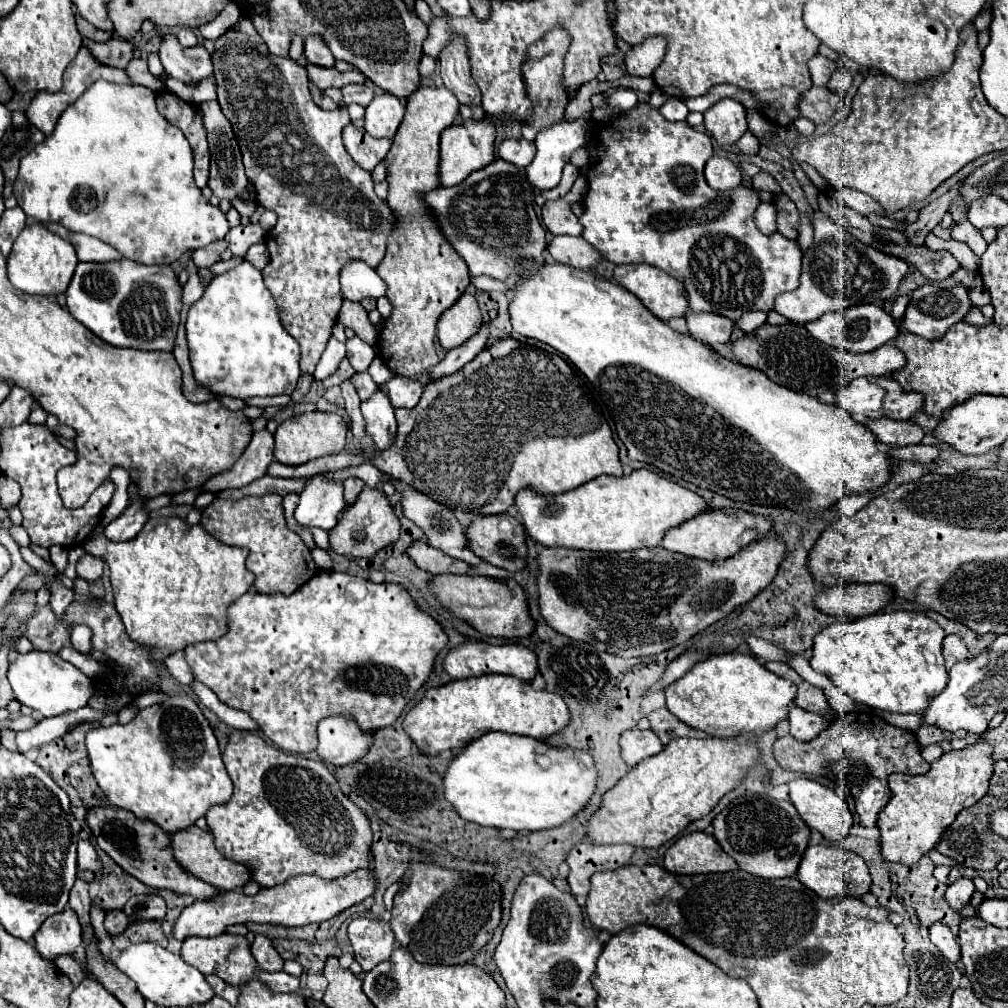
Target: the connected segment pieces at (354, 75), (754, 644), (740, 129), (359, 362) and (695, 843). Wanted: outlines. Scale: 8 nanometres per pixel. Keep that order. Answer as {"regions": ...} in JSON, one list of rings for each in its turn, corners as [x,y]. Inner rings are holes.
{"regions":[[[[305,65],[309,79],[319,87],[319,89],[329,89],[329,87],[345,87],[349,83],[365,83],[365,75],[357,69],[341,73],[335,67],[317,67],[317,65]]],[[[752,635],[747,637],[746,641],[754,655],[762,657],[766,661],[787,663],[786,652],[779,649],[772,643]]],[[[721,99],[705,111],[705,129],[719,145],[733,145],[747,131],[747,113],[735,99]]],[[[359,337],[347,339],[347,359],[351,363],[351,367],[355,369],[355,373],[367,371],[367,367],[371,365],[371,361],[377,357],[375,349],[371,345],[367,345],[365,341],[361,341]]],[[[689,833],[679,837],[665,853],[663,867],[677,875],[735,871],[737,863],[723,853],[713,835]]]]}

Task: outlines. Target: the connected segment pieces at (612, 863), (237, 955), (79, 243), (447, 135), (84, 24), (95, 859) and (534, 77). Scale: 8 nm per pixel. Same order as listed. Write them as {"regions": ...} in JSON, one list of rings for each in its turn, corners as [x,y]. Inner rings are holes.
{"regions":[[[[583,841],[575,845],[567,855],[569,865],[569,885],[573,895],[587,895],[589,893],[589,879],[599,871],[615,871],[625,867],[631,861],[635,847],[621,843],[621,845],[595,845],[591,841]]],[[[217,935],[217,937],[191,937],[183,941],[181,947],[181,957],[193,965],[195,969],[199,969],[203,975],[217,975],[221,977],[225,983],[229,985],[243,985],[249,979],[253,979],[255,975],[255,959],[251,955],[251,947],[249,941],[243,935]]],[[[71,233],[71,235],[69,235],[69,243],[73,243],[79,261],[105,263],[105,261],[115,261],[115,259],[121,259],[121,257],[123,257],[123,255],[121,255],[117,249],[113,249],[111,245],[95,239],[95,237],[83,235],[83,233]]],[[[487,119],[481,123],[461,123],[451,125],[441,133],[441,149],[439,149],[439,185],[441,187],[453,187],[455,183],[461,183],[465,177],[469,177],[473,171],[479,171],[487,167],[493,159],[493,141],[495,141],[495,125]]],[[[76,15],[75,18],[78,31],[83,38],[90,38],[97,42],[106,42],[111,38],[111,33],[106,33],[106,31],[101,31],[100,29],[95,28],[80,15]]],[[[79,841],[77,853],[79,853],[79,857],[77,857],[79,869],[83,869],[83,871],[93,871],[93,873],[97,873],[97,871],[103,869],[99,855],[97,855],[95,847],[93,847],[89,841]]],[[[555,29],[549,35],[543,37],[543,43],[535,43],[535,47],[531,47],[527,63],[523,65],[523,77],[527,79],[527,93],[533,101],[533,117],[527,121],[527,125],[523,125],[523,139],[533,141],[535,135],[543,129],[549,127],[557,121],[563,121],[563,111],[567,105],[567,93],[563,91],[561,79],[563,79],[563,55],[567,53],[567,31]]]]}

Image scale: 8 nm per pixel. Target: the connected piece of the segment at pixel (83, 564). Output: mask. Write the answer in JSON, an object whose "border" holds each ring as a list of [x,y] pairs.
{"border":[[[85,553],[85,555],[77,561],[77,575],[79,575],[81,579],[85,579],[85,581],[95,581],[95,579],[101,577],[103,567],[105,567],[103,559]]]}

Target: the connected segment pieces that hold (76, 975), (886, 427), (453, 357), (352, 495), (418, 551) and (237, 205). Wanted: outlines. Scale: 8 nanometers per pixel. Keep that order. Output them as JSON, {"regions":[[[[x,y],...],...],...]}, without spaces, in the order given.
{"regions":[[[[59,955],[59,957],[55,957],[53,961],[55,961],[55,965],[71,979],[73,985],[79,985],[79,983],[85,979],[83,969],[75,963],[75,959],[71,959],[71,955]]],[[[871,419],[867,421],[867,427],[877,435],[879,441],[883,441],[887,447],[909,447],[919,445],[925,437],[925,431],[915,425],[913,421],[895,421],[895,419]]],[[[483,323],[481,329],[471,337],[467,339],[461,347],[455,347],[447,353],[447,357],[439,363],[439,367],[435,367],[435,371],[431,371],[431,375],[435,375],[437,379],[439,377],[445,377],[445,375],[451,375],[455,371],[459,371],[463,365],[467,365],[479,351],[483,351],[487,347],[487,339],[489,339],[489,325]]],[[[349,477],[349,479],[343,483],[343,487],[345,487],[345,491],[347,491],[347,507],[349,507],[349,503],[357,499],[359,489],[363,489],[363,481],[357,479],[357,477]]],[[[415,541],[409,549],[407,555],[415,561],[415,565],[431,575],[441,575],[441,573],[455,573],[455,575],[463,575],[469,571],[469,565],[463,561],[457,561],[449,555],[445,555],[443,551],[429,547],[427,541]]],[[[234,199],[231,205],[239,212],[240,216],[252,216],[257,207],[254,201],[242,199]]]]}

